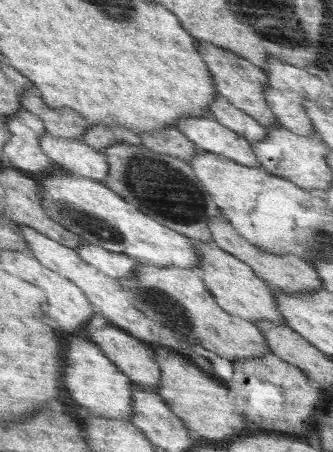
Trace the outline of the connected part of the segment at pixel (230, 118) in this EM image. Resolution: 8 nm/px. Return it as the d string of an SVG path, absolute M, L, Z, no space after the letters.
M219 95L215 101L209 103L209 111L221 125L225 125L227 129L239 133L250 144L255 143L255 141L263 141L265 135L267 135L266 127L257 123L245 111L237 109L223 96Z

